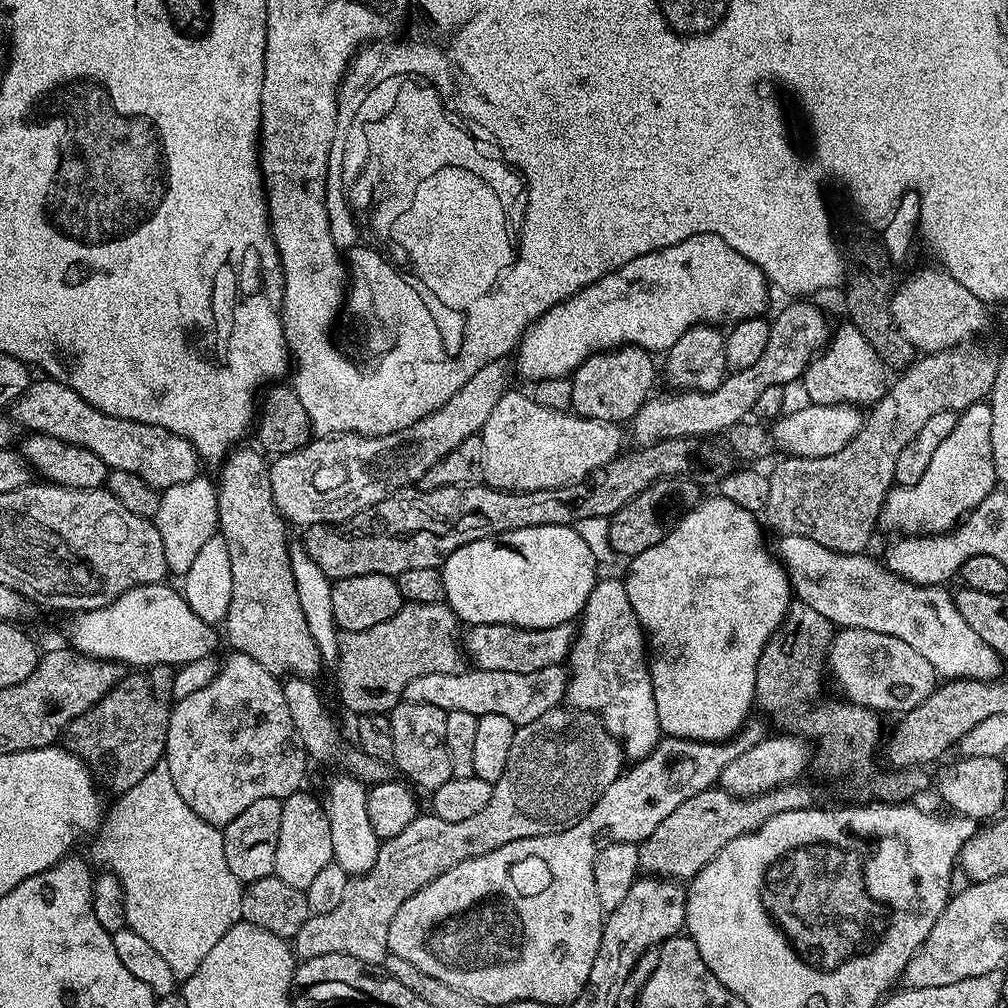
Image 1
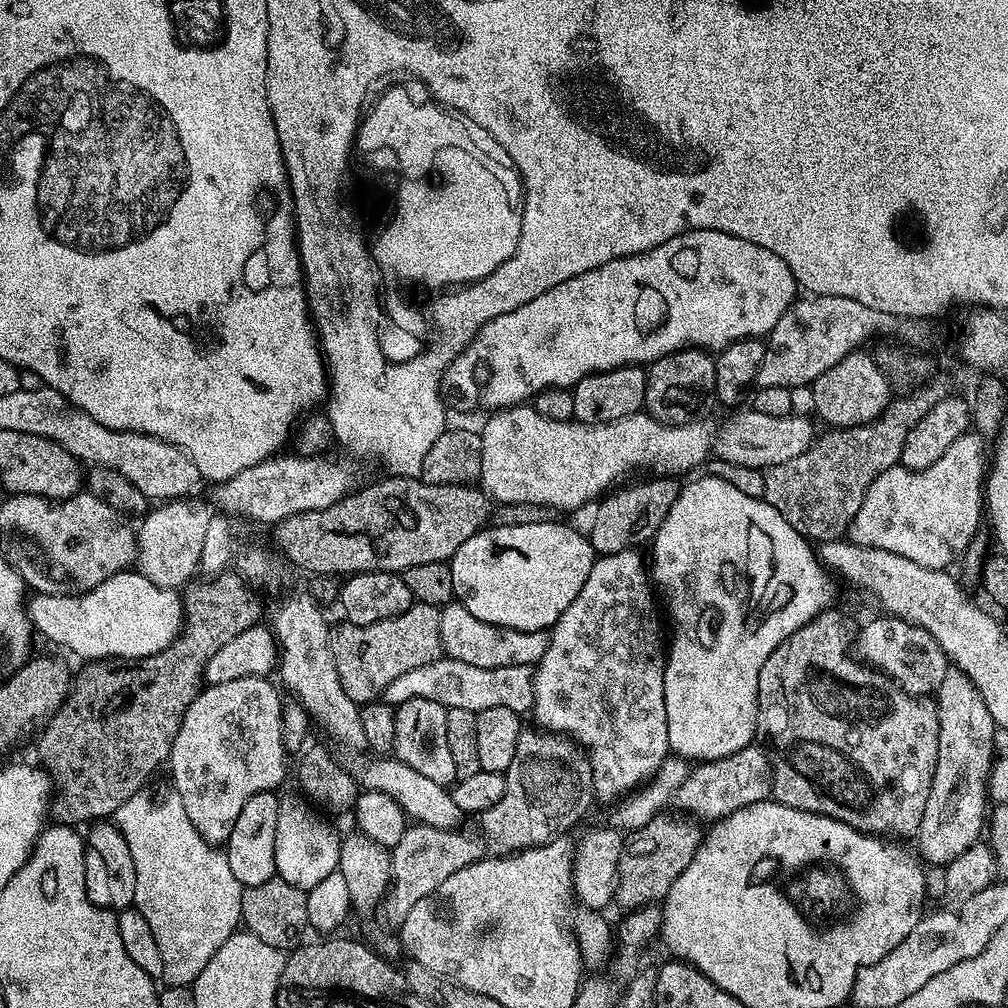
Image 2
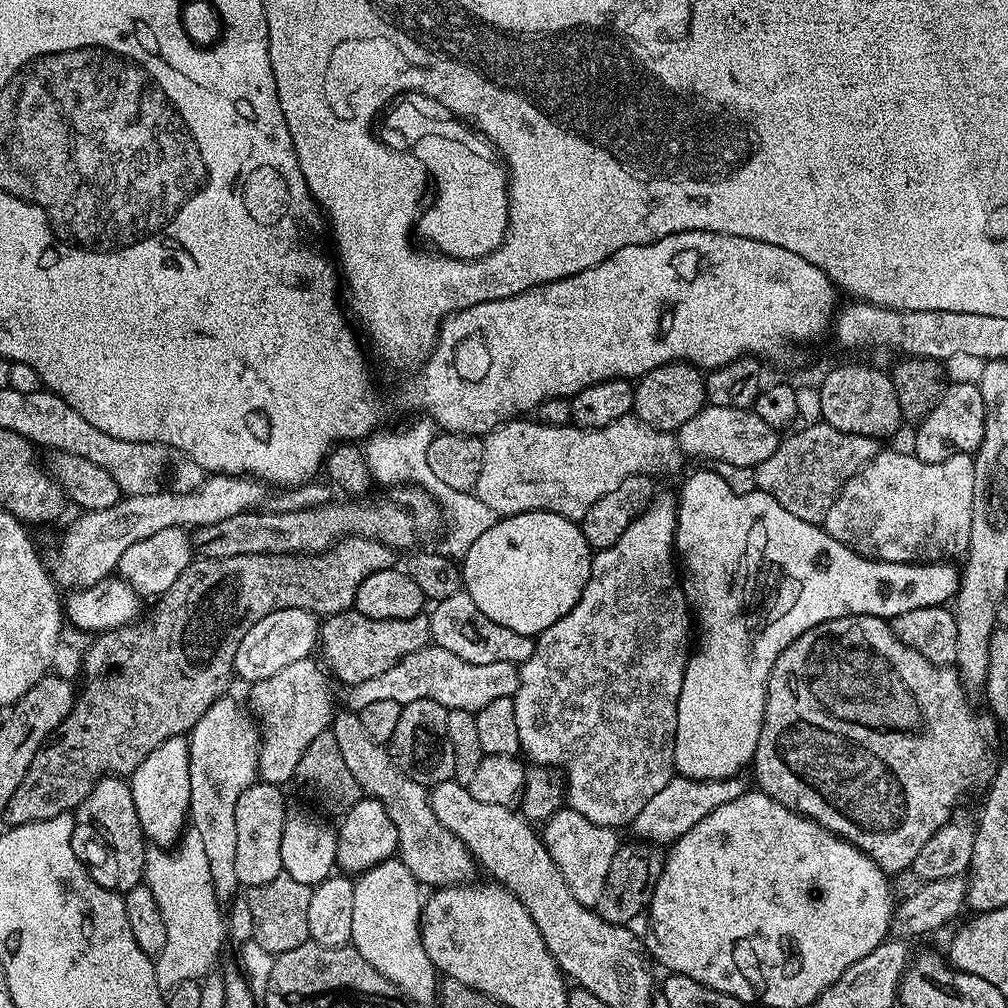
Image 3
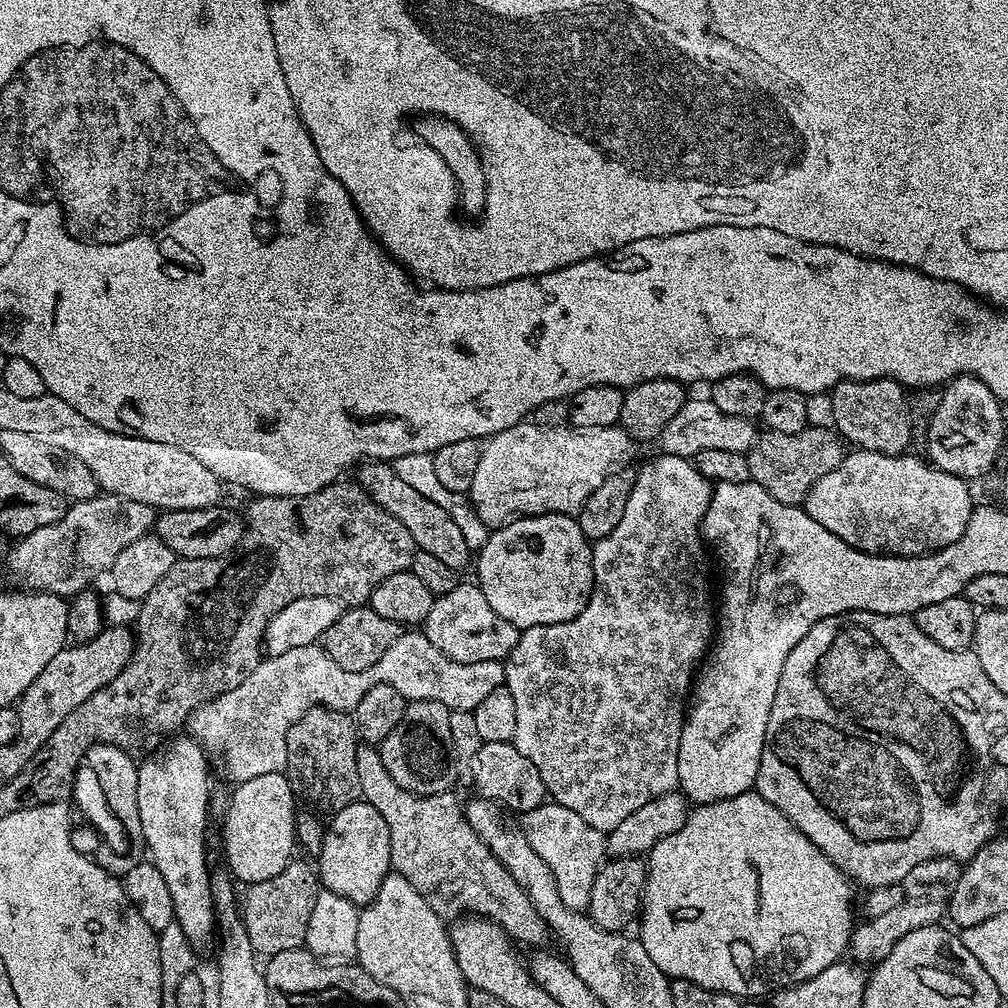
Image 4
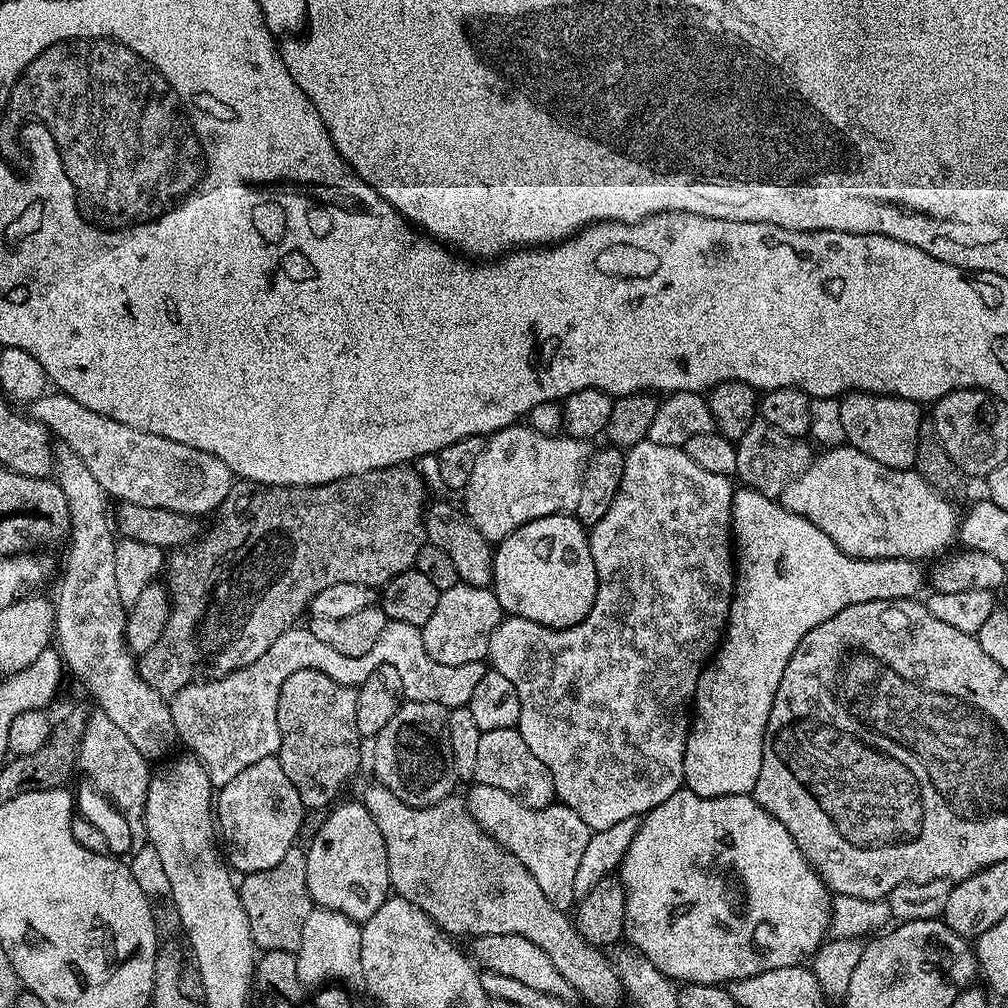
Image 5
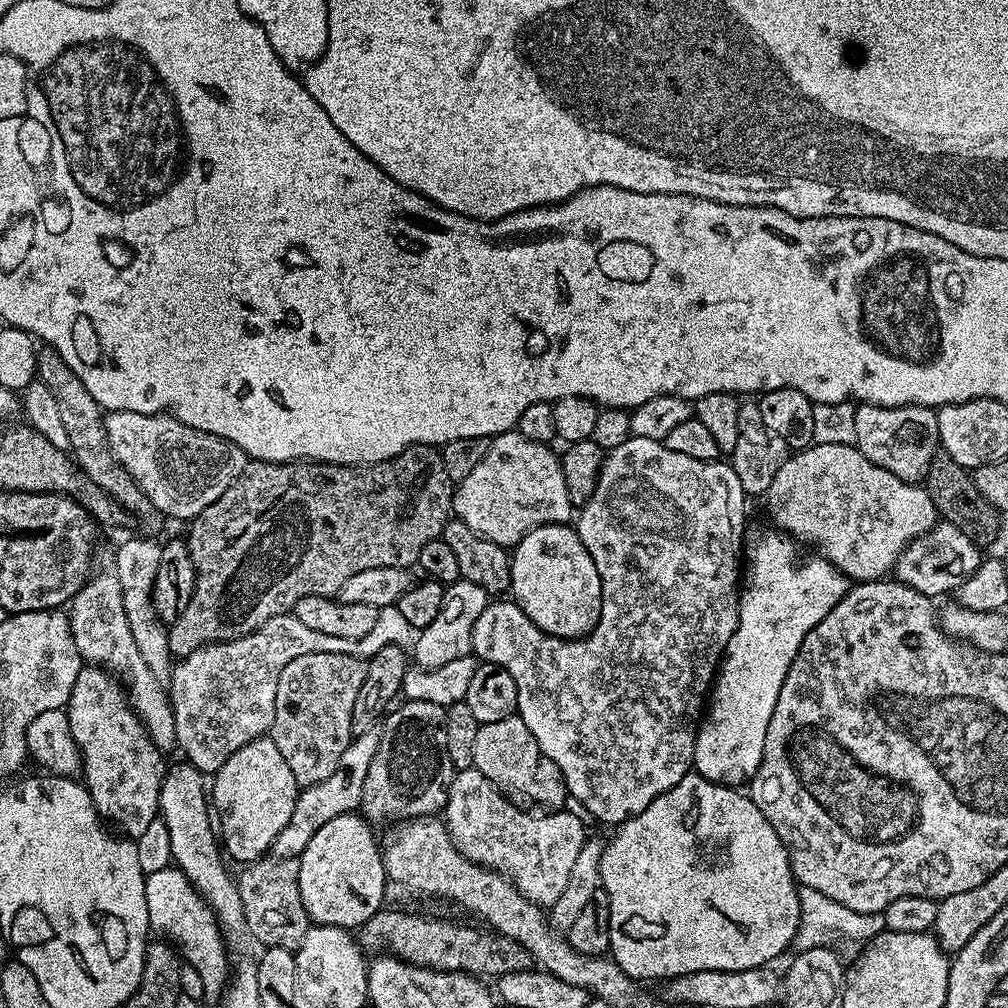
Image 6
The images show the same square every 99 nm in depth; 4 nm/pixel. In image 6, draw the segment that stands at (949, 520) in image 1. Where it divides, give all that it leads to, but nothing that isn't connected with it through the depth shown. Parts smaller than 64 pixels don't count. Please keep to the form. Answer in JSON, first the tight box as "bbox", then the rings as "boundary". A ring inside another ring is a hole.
{"bbox":[766,444,938,582],"boundary":[[[817,444],[793,451],[774,474],[766,493],[768,516],[779,531],[801,545],[813,544],[819,555],[829,560],[852,582],[878,580],[895,569],[902,550],[914,538],[926,534],[938,523],[938,513],[928,489],[919,483],[894,478],[890,470],[874,466],[851,444]]]}

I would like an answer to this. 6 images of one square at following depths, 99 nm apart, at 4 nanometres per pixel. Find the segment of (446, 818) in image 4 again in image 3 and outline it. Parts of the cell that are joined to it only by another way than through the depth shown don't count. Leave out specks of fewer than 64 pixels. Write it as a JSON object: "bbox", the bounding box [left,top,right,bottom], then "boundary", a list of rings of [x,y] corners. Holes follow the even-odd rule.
{"bbox":[330,710,478,889],"boundary":[[[352,710],[337,711],[332,717],[330,731],[342,750],[342,762],[346,762],[350,774],[358,782],[365,797],[380,800],[398,830],[398,859],[414,874],[421,885],[432,884],[433,889],[446,888],[454,884],[466,884],[478,872],[478,864],[466,845],[457,838],[434,814],[430,803],[430,792],[425,785],[414,782],[398,770],[392,761],[391,751],[385,745],[374,742],[366,730],[362,730],[359,715]]]}

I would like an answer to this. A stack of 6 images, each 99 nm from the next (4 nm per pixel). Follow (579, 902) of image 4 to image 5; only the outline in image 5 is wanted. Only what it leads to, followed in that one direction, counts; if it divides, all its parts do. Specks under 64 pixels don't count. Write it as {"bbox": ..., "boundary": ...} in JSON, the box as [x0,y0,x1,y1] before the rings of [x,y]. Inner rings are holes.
{"bbox":[466,782,592,909],"boundary":[[[479,782],[472,786],[466,795],[466,803],[474,822],[478,822],[486,835],[492,836],[501,848],[514,854],[514,858],[518,858],[518,862],[522,862],[522,866],[534,874],[534,882],[538,882],[542,894],[550,898],[555,908],[571,909],[577,899],[574,874],[586,851],[586,842],[590,842],[592,829],[565,804],[553,802],[547,808],[527,808],[506,794],[506,790],[498,790],[496,786],[486,786]]]}

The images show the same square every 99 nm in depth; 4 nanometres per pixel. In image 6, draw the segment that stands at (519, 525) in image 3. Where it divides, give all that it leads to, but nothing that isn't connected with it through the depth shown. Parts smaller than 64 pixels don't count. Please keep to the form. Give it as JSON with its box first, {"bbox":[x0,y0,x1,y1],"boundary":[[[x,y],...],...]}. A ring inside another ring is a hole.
{"bbox":[510,524,602,640],"boundary":[[[543,524],[514,545],[510,552],[510,596],[514,603],[542,629],[559,640],[579,640],[598,626],[602,614],[602,582],[590,550],[582,546],[575,527]]]}

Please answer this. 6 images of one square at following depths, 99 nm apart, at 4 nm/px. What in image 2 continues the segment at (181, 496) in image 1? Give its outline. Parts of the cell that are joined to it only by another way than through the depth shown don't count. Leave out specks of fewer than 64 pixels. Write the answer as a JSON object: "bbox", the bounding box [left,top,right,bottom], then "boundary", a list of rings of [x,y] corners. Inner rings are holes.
{"bbox":[135,502,210,589],"boundary":[[[164,502],[153,507],[139,521],[140,528],[138,524],[135,529],[135,567],[158,587],[183,589],[193,579],[191,576],[197,575],[200,567],[199,559],[202,555],[210,512],[209,509],[199,508],[196,504],[184,503],[188,502]]]}

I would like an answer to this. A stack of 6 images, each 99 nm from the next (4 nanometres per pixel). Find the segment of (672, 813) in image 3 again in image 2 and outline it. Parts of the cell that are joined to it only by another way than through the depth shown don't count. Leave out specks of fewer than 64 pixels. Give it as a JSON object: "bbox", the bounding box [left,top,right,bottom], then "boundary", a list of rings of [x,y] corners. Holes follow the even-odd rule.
{"bbox":[670,743,772,822],"boundary":[[[759,743],[747,744],[742,750],[726,758],[700,762],[689,771],[686,782],[672,793],[670,804],[677,813],[687,814],[697,821],[715,822],[742,810],[754,802],[762,802],[772,795],[772,762],[769,753]]]}

